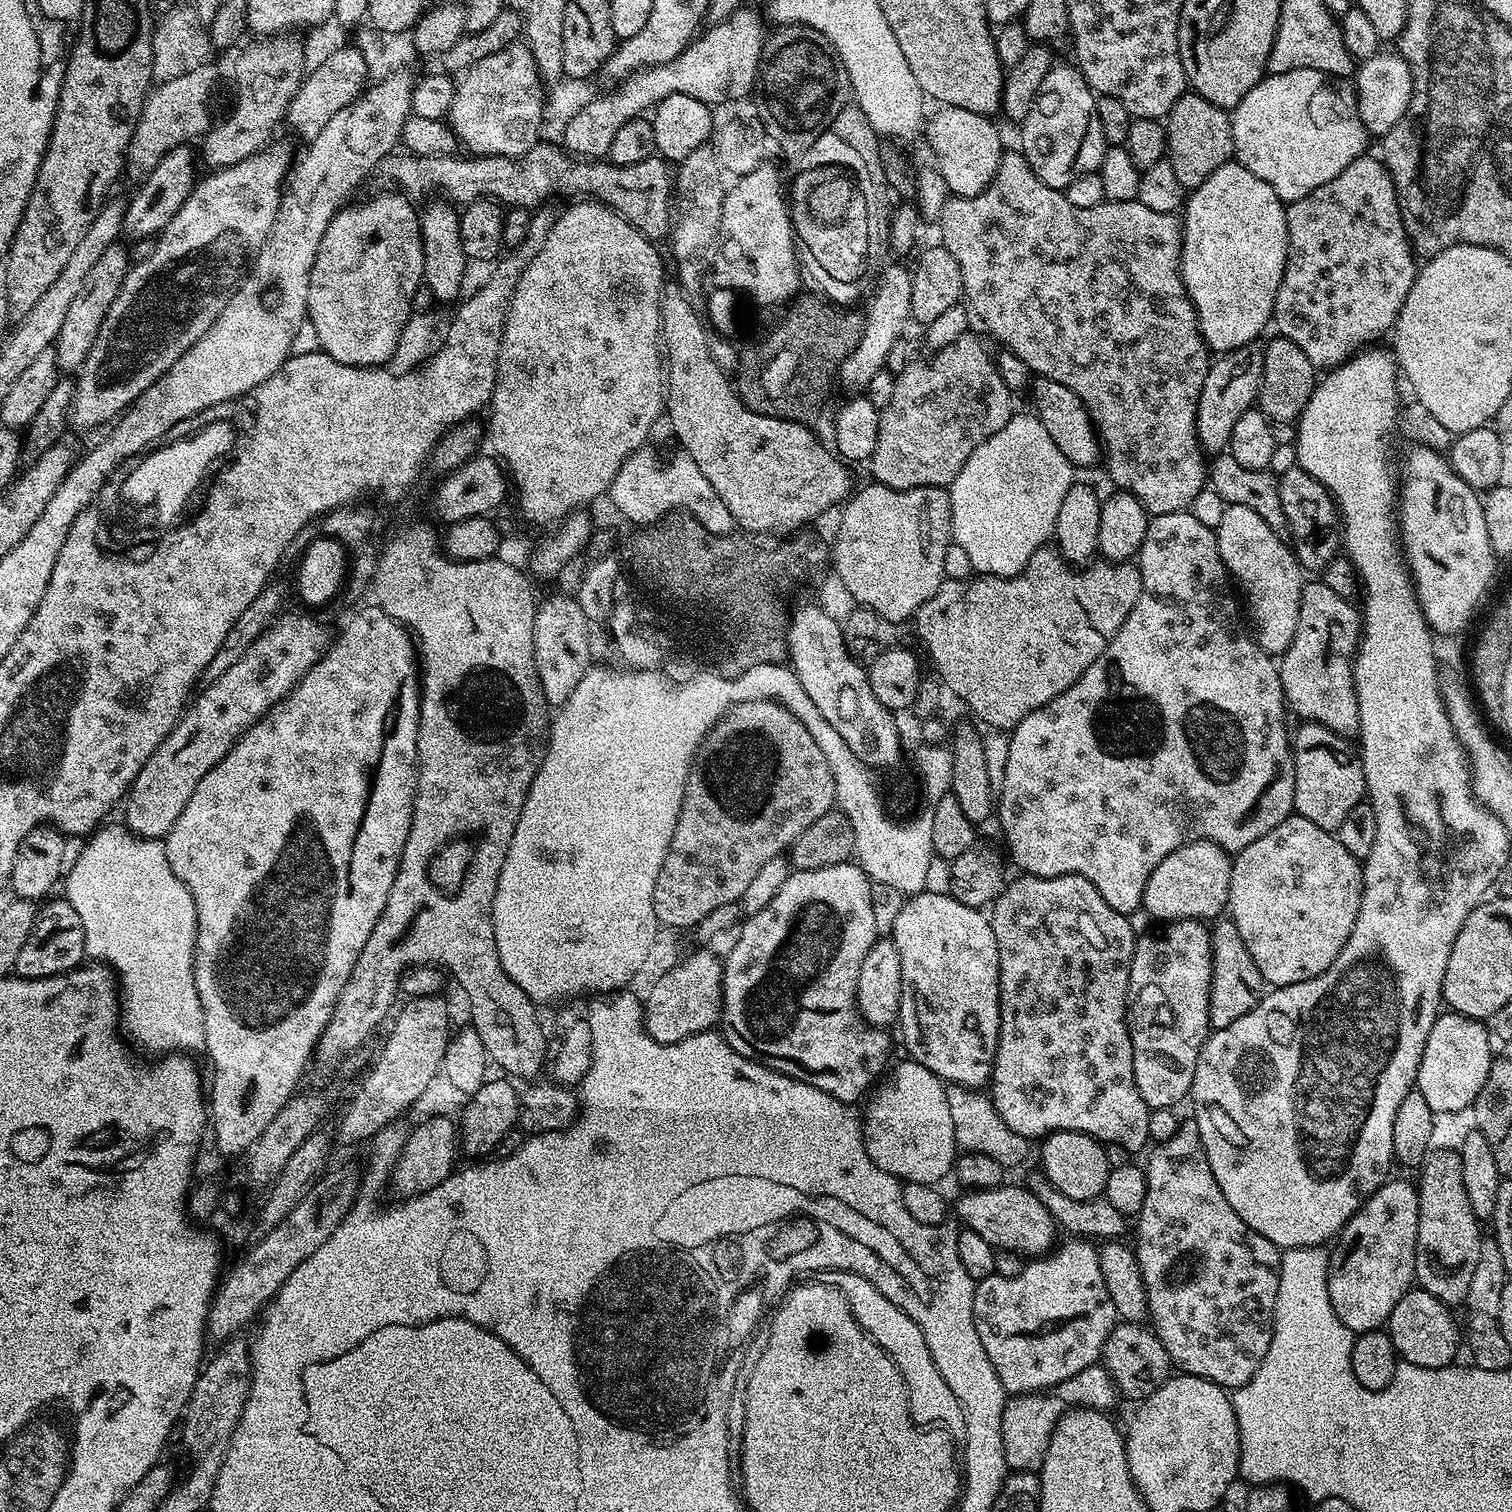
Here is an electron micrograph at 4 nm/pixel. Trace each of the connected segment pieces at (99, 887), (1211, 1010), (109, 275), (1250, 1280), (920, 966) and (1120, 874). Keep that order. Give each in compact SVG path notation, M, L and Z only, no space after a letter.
M105 823L103 826L91 833L90 839L83 845L80 857L67 869L68 885L65 886L63 895L78 910L78 918L82 918L82 930L86 934L85 953L93 961L103 962L111 966L118 977L118 988L122 993L122 1007L120 1010L120 1022L123 1031L128 1031L129 1041L137 1040L140 1044L145 1044L150 1051L159 1053L161 1050L180 1050L187 1036L203 1037L204 1034L204 1011L198 998L198 990L194 982L194 953L196 950L196 903L190 894L190 890L170 870L170 862L166 858L166 850L159 839L145 840L143 836L138 836L134 832L129 832L123 823Z
M1220 918L1211 925L1212 937L1212 981L1208 995L1208 1022L1213 1029L1230 1026L1230 1022L1238 1022L1242 1014L1250 1014L1254 1006L1266 992L1264 975L1258 970L1254 958L1250 958L1250 950L1246 950L1246 942L1242 942L1242 934L1238 934L1238 926L1234 926L1231 918Z
M117 242L111 244L105 253L94 262L93 269L87 275L82 288L78 290L78 295L71 302L70 309L66 312L66 318L63 319L62 328L56 336L56 363L61 371L77 371L84 360L88 357L89 350L93 348L94 338L97 337L98 330L105 320L105 314L109 312L110 306L117 297L118 290L121 288L125 275L130 267L129 251L123 243Z
M1185 1119L1174 1138L1153 1149L1146 1163L1146 1202L1142 1202L1142 1210L1134 1220L1134 1251L1142 1270L1151 1327L1181 1373L1201 1376L1225 1390L1235 1390L1254 1378L1266 1358L1266 1350L1270 1350L1281 1249L1246 1226L1234 1214L1234 1206L1226 1202L1226 1194L1222 1194L1210 1170L1195 1119Z
M923 890L915 895L909 895L899 905L899 908L891 917L890 939L898 950L898 958L902 958L902 978L904 979L904 993L900 1003L900 1019L898 1029L904 1035L904 1044L908 1047L907 1055L912 1060L926 1066L926 1069L939 1076L949 1085L960 1085L964 1088L984 1090L989 1087L992 1079L992 1063L996 1057L998 1046L998 1034L1000 1033L1000 963L998 962L998 942L994 938L992 921L981 909L971 908L962 902L955 900L950 894L944 896L940 892Z
M1188 510L1171 512L1149 519L1146 538L1138 553L1142 590L1134 610L1130 610L1116 637L1086 670L1086 674L1074 682L1074 686L1058 694L1058 698L1046 702L1046 706L1022 718L1022 722L1011 729L1008 736L1010 758L1006 758L1006 782L998 789L998 816L1000 812L1000 828L1008 843L1006 852L1011 863L1013 860L1021 868L1021 873L1030 876L1081 876L1098 886L1098 894L1106 898L1111 908L1125 914L1141 911L1144 887L1150 874L1154 874L1158 862L1174 854L1174 850L1192 844L1195 840L1209 840L1225 848L1229 854L1235 854L1267 832L1260 824L1242 828L1242 818L1268 780L1270 698L1276 698L1276 692L1284 690L1280 670L1277 661L1263 652L1249 633L1248 636L1244 633L1240 625L1242 608L1238 600L1236 605L1232 597L1233 585L1220 557L1215 531L1190 513Z

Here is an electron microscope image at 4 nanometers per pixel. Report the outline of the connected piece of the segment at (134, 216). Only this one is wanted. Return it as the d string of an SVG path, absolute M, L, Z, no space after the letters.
M181 146L170 150L162 158L162 162L158 162L158 166L154 166L154 170L143 177L144 185L141 186L140 192L133 196L132 202L130 200L127 203L124 212L124 232L129 236L129 241L155 237L163 232L170 218L178 214L182 202L186 202L186 198L196 187L198 160L195 155L192 157L190 149L191 147Z

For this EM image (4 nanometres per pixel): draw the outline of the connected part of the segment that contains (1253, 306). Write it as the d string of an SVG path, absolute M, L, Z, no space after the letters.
M1229 162L1218 170L1214 170L1214 174L1210 174L1210 178L1206 182L1202 182L1202 186L1191 189L1190 195L1187 197L1182 209L1184 245L1180 255L1180 277L1185 290L1188 291L1188 297L1192 300L1196 317L1200 322L1200 333L1204 335L1204 342L1213 353L1223 354L1238 350L1242 346L1253 343L1257 339L1256 335L1267 324L1269 327L1274 302L1278 294L1278 286L1282 282L1282 274L1288 261L1288 227L1286 226L1286 214L1284 213L1285 207L1285 201L1280 200L1278 194L1274 194L1274 190L1266 182L1262 182L1262 178L1250 174L1250 170L1243 168L1239 162Z

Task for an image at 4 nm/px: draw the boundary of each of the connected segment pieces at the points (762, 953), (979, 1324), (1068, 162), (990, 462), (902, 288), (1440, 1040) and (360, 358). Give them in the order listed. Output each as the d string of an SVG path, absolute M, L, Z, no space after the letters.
M856 862L793 871L782 882L782 890L774 894L770 906L743 921L744 929L742 924L736 945L729 950L728 960L726 956L723 961L724 1004L718 1024L725 1042L738 1054L806 1082L849 1106L881 1079L880 1071L889 1067L888 1055L892 1052L889 1033L865 1022L856 1004L862 962L878 939L872 883Z
M1068 1238L1068 1241L1059 1248L1053 1247L1043 1258L1032 1258L1025 1263L1024 1268L1013 1276L990 1275L985 1280L979 1281L974 1290L974 1330L978 1330L978 1338L982 1338L982 1347L985 1348L990 1362L994 1362L994 1370L1002 1382L1005 1393L1023 1394L1025 1392L1042 1392L1051 1390L1056 1385L1074 1378L1082 1370L1086 1370L1091 1364L1101 1359L1104 1351L1104 1343L1110 1334L1110 1330L1118 1323L1116 1307L1110 1298L1110 1290L1106 1290L1106 1282L1102 1278L1102 1266L1100 1265L1100 1253L1097 1245L1088 1238Z
M1053 66L1037 90L1036 100L1019 125L1019 147L1028 159L1032 172L1046 186L1061 190L1078 174L1099 169L1106 151L1102 126L1096 109L1097 93L1084 80L1079 67Z
M1035 414L1012 415L1010 422L1006 422L998 434L986 438L986 442L982 442L982 446L978 446L978 450L966 458L966 466L958 470L947 494L950 498L953 541L966 550L977 573L1014 577L1039 548L1045 547L1053 539L1062 498L1066 498L1066 490L1070 490L1074 483L1072 472L1074 466L1066 454L1054 446L1054 438L1050 438L1046 426L1042 426L1039 416Z
M892 264L880 276L876 284L876 293L868 304L868 312L863 313L864 329L861 341L852 353L840 364L838 384L849 388L849 393L860 394L865 391L874 378L874 374L885 371L886 354L890 354L890 346L898 342L905 335L904 327L912 320L910 306L910 290L912 289L912 274L900 264Z
M1451 1010L1437 1015L1422 1050L1422 1062L1415 1083L1432 1112L1460 1112L1463 1108L1471 1109L1475 1105L1494 1059L1493 1041L1489 1029L1487 1032L1484 1027L1481 1021L1459 1016Z
M391 191L380 192L361 204L349 203L341 207L326 226L326 234L322 234L314 266L310 270L307 319L312 321L317 345L330 354L330 358L355 368L374 368L389 363L413 311L416 287L421 287L424 278L417 205L403 192Z

